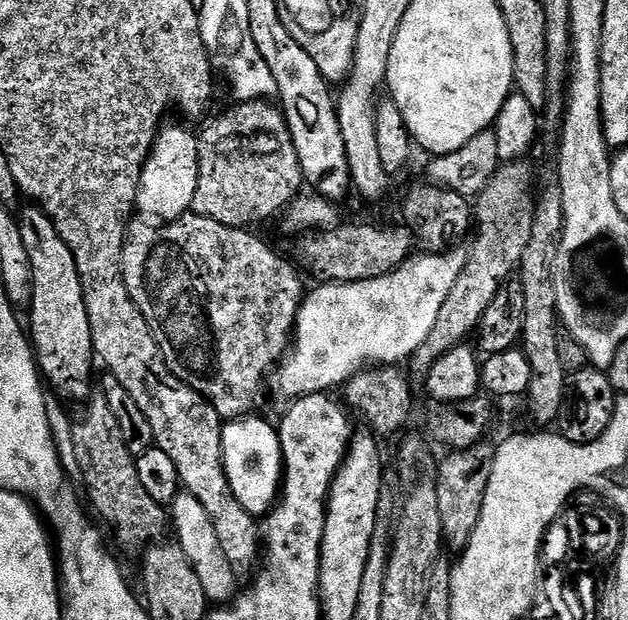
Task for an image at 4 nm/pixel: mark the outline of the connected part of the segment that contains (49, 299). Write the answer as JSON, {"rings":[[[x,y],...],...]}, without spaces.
{"rings":[[[28,204],[24,211],[19,211],[18,221],[22,241],[30,255],[30,272],[34,280],[30,307],[32,315],[27,322],[32,353],[43,381],[49,387],[52,385],[62,397],[72,402],[83,403],[94,390],[94,351],[90,316],[86,312],[86,300],[82,292],[82,280],[78,276],[78,264],[74,264],[74,252],[66,248],[66,240],[58,236],[58,228],[39,205]]]}

